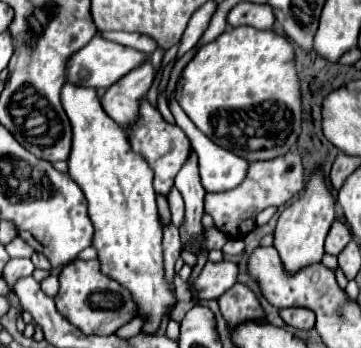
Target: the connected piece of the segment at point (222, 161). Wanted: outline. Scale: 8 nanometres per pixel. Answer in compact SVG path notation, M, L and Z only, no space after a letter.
M174 99L170 111L176 119L176 125L192 141L192 149L198 155L202 185L206 191L228 191L246 179L248 161L236 157L234 153L228 153L226 149L212 143L204 133L200 133L200 129L196 129L196 125L186 117L186 113L180 109L180 105Z

